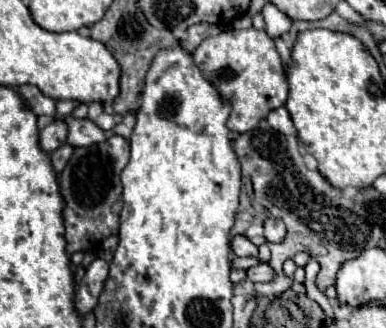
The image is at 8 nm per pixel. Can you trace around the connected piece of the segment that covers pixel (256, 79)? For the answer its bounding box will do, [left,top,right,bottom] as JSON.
[194,28,288,132]

